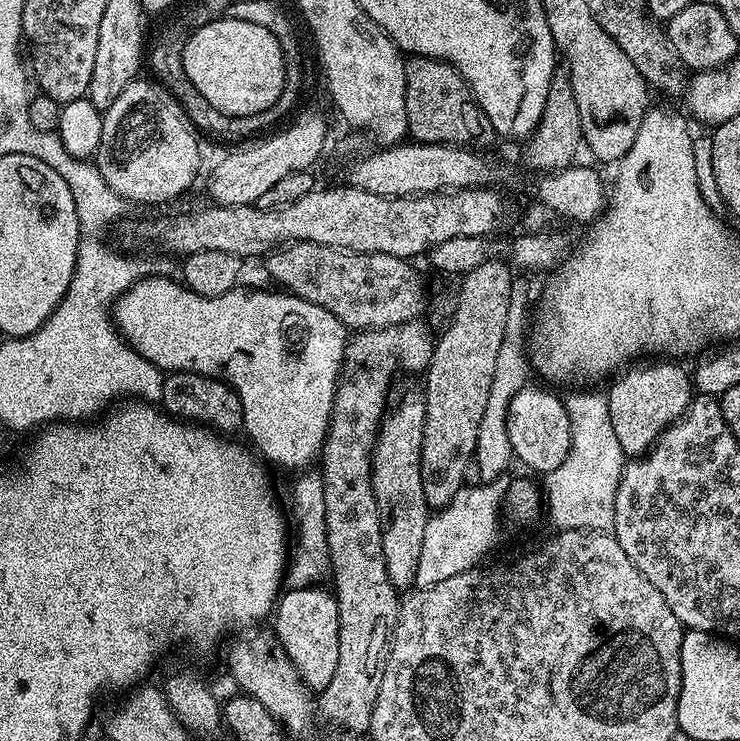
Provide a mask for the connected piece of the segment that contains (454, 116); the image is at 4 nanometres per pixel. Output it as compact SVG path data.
M408 56L406 70L406 118L408 136L418 144L456 144L459 148L488 150L497 139L490 118L478 106L458 70L445 60L429 56Z

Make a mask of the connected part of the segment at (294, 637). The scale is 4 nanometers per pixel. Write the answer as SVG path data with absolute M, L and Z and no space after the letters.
M324 586L285 591L274 609L275 620L274 635L296 667L304 687L322 690L330 686L330 678L334 678L334 669L338 667L338 602L335 595L329 589L327 592Z

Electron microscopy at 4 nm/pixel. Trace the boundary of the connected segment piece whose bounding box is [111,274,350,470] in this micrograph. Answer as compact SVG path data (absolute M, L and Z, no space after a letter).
M153 274L145 276L137 284L131 284L116 299L116 303L111 309L112 319L117 330L120 331L120 335L123 336L124 341L138 354L142 354L142 358L146 358L153 366L160 369L161 372L165 374L170 372L197 372L203 376L213 376L214 379L222 380L224 383L230 385L242 402L242 414L244 415L243 431L245 433L248 432L249 438L252 439L253 446L251 445L251 447L269 465L277 464L280 468L307 469L309 467L307 464L315 456L317 459L321 455L324 447L324 439L328 437L328 423L332 417L336 384L340 380L340 368L344 364L344 351L350 339L349 329L345 328L343 322L338 318L334 318L334 314L330 314L330 310L322 310L322 306L314 306L314 302L306 302L302 298L289 294L287 291L255 292L252 288L244 287L237 286L231 288L226 294L210 297L203 296L202 294L194 294L189 288L185 288L179 279L167 280L164 276Z

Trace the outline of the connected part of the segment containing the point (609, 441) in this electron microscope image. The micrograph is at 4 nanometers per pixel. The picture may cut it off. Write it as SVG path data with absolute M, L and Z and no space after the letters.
M576 392L564 400L568 417L572 423L572 441L568 457L556 470L547 473L542 480L542 496L546 501L546 516L557 525L557 529L593 528L599 532L612 528L614 522L614 498L618 494L618 482L626 457L622 446L618 446L618 437L614 435L614 426L610 426L610 406L607 395L600 392Z

